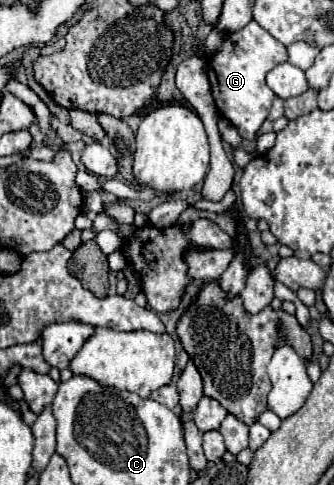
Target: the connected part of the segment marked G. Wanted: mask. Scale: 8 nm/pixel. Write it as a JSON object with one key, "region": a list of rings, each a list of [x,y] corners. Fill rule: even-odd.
{"region":[[[251,20],[243,30],[225,36],[213,54],[207,52],[203,42],[193,42],[191,48],[195,56],[207,58],[207,76],[221,116],[225,116],[239,130],[243,140],[257,138],[257,130],[265,122],[275,98],[273,90],[265,82],[265,76],[275,66],[287,62],[287,48],[265,32],[255,20]]]}

